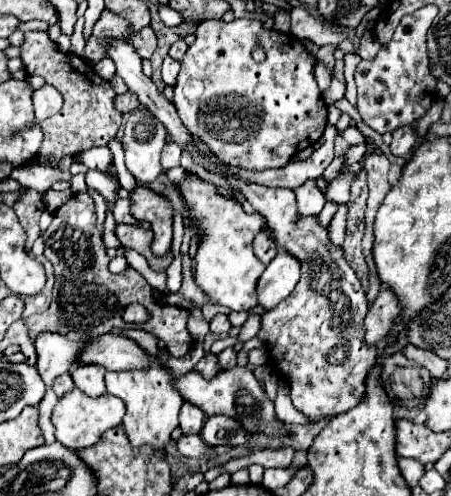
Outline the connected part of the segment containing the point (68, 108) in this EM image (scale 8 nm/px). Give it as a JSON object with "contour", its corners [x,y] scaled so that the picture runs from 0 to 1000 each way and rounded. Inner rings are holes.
{"contour":[[[60,65],[55,89],[47,93],[51,133],[60,149],[86,149],[104,169],[118,169],[140,190],[140,218],[104,242],[86,242],[82,254],[95,262],[100,282],[91,310],[109,315],[109,333],[124,339],[144,313],[175,310],[211,294],[237,294],[268,254],[268,226],[255,222],[255,181],[246,165],[220,157],[202,129],[166,109],[144,109],[122,97],[100,65]]]}

